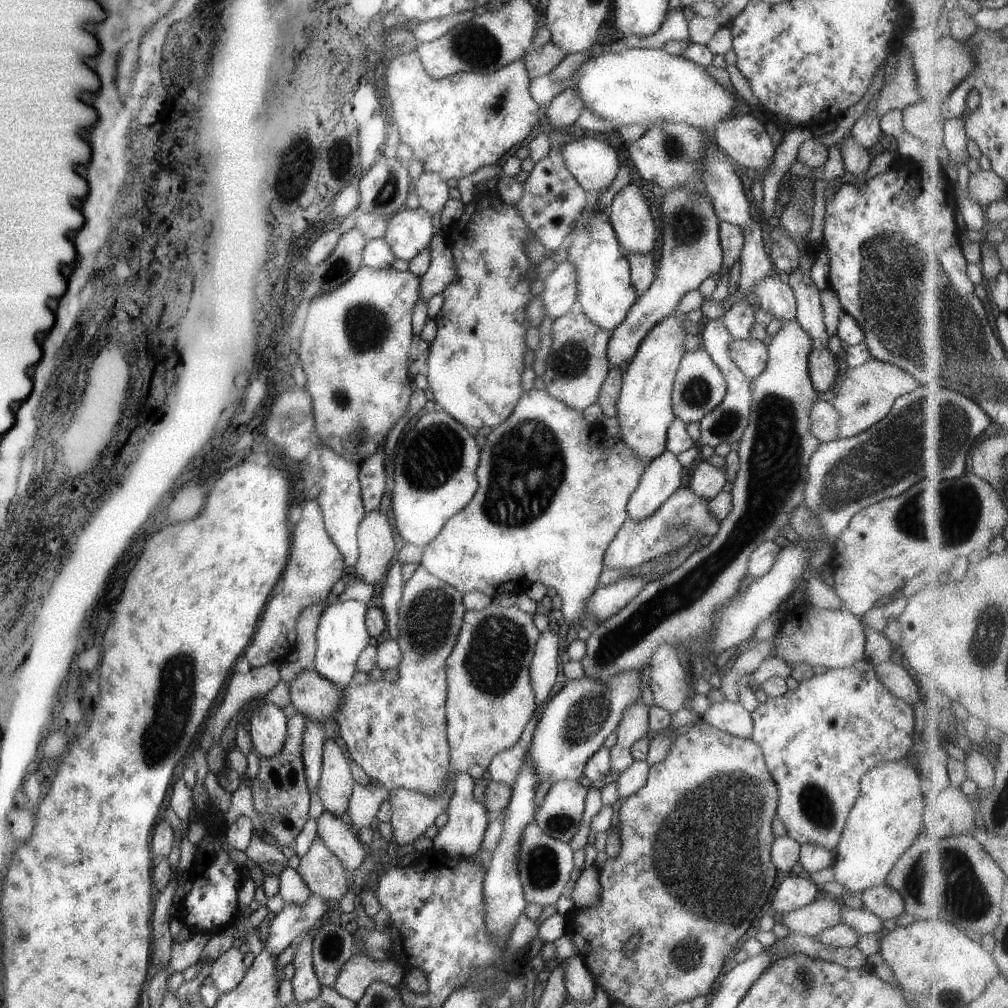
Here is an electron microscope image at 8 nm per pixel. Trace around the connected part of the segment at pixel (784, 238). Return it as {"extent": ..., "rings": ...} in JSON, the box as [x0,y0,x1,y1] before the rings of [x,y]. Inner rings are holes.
{"extent":[762,226,798,275],"rings":[[[778,226],[765,230],[762,240],[766,253],[777,270],[789,275],[798,267],[798,248],[793,239]]]}

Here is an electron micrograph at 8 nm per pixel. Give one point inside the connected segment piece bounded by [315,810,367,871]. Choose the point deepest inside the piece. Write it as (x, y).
(337, 835)

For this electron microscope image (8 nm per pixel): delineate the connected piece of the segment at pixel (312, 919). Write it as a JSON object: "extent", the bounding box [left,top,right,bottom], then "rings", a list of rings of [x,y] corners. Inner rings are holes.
{"extent":[264,892,326,956],"rings":[[[310,892],[301,904],[285,903],[268,924],[269,931],[264,947],[277,956],[299,934],[312,931],[325,919],[326,902],[322,896]]]}

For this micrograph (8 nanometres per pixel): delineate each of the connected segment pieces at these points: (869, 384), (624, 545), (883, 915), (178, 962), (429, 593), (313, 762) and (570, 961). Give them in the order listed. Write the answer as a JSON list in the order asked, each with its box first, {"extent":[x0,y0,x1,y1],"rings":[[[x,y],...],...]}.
[{"extent":[829,359,919,439],"rings":[[[869,359],[856,367],[847,367],[835,384],[834,398],[829,402],[838,412],[838,438],[844,439],[866,431],[872,424],[879,422],[891,408],[893,401],[919,386],[918,382],[899,367],[889,363]]]},{"extent":[602,486,718,568],"rings":[[[680,486],[658,509],[642,521],[627,518],[615,533],[613,540],[605,549],[602,560],[603,568],[633,568],[642,562],[663,557],[689,542],[689,538],[700,534],[713,536],[718,530],[718,522],[707,510],[704,498],[693,494],[688,486]]]},{"extent":[858,885,904,920],"rings":[[[877,885],[866,888],[858,894],[862,908],[877,918],[894,920],[904,911],[904,902],[899,893],[889,885]]]},{"extent":[168,932,211,972],"rings":[[[192,932],[189,940],[182,943],[173,942],[168,962],[169,970],[181,972],[188,966],[200,962],[203,946],[211,937],[210,932]]]},{"extent":[334,564,466,796],"rings":[[[420,564],[416,567],[410,568],[410,577],[404,581],[402,588],[402,595],[398,602],[398,637],[396,638],[399,650],[401,651],[400,661],[396,670],[398,671],[398,678],[395,682],[390,683],[385,679],[379,681],[367,680],[365,684],[357,685],[352,684],[343,688],[343,696],[337,711],[334,712],[334,722],[339,728],[339,739],[345,744],[345,752],[350,760],[360,766],[365,774],[371,780],[377,780],[381,786],[385,786],[387,790],[397,787],[403,787],[412,791],[420,792],[425,796],[437,795],[438,791],[444,788],[444,781],[448,776],[448,762],[449,758],[449,745],[446,739],[446,716],[444,704],[446,701],[446,672],[445,672],[445,659],[449,656],[451,649],[456,644],[456,638],[460,631],[463,613],[466,611],[461,603],[462,594],[451,585],[445,584],[443,581],[437,580],[432,574],[429,574]]]},{"extent":[301,717,325,792],"rings":[[[307,717],[302,736],[301,758],[309,792],[318,790],[318,780],[322,769],[322,744],[325,740],[323,734],[323,725]]]},{"extent":[559,955,594,1007],"rings":[[[573,955],[559,962],[564,972],[563,982],[568,1000],[579,1007],[591,1002],[594,997],[594,982],[582,958]]]}]

